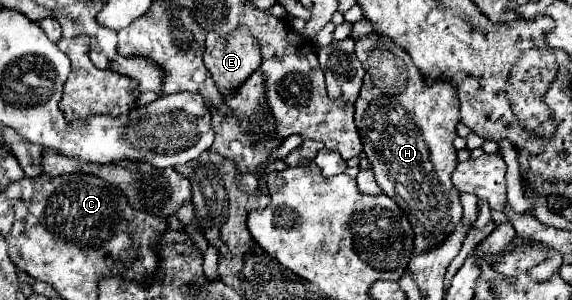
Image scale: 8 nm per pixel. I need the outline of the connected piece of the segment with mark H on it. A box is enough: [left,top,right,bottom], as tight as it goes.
[355,36,461,254]

